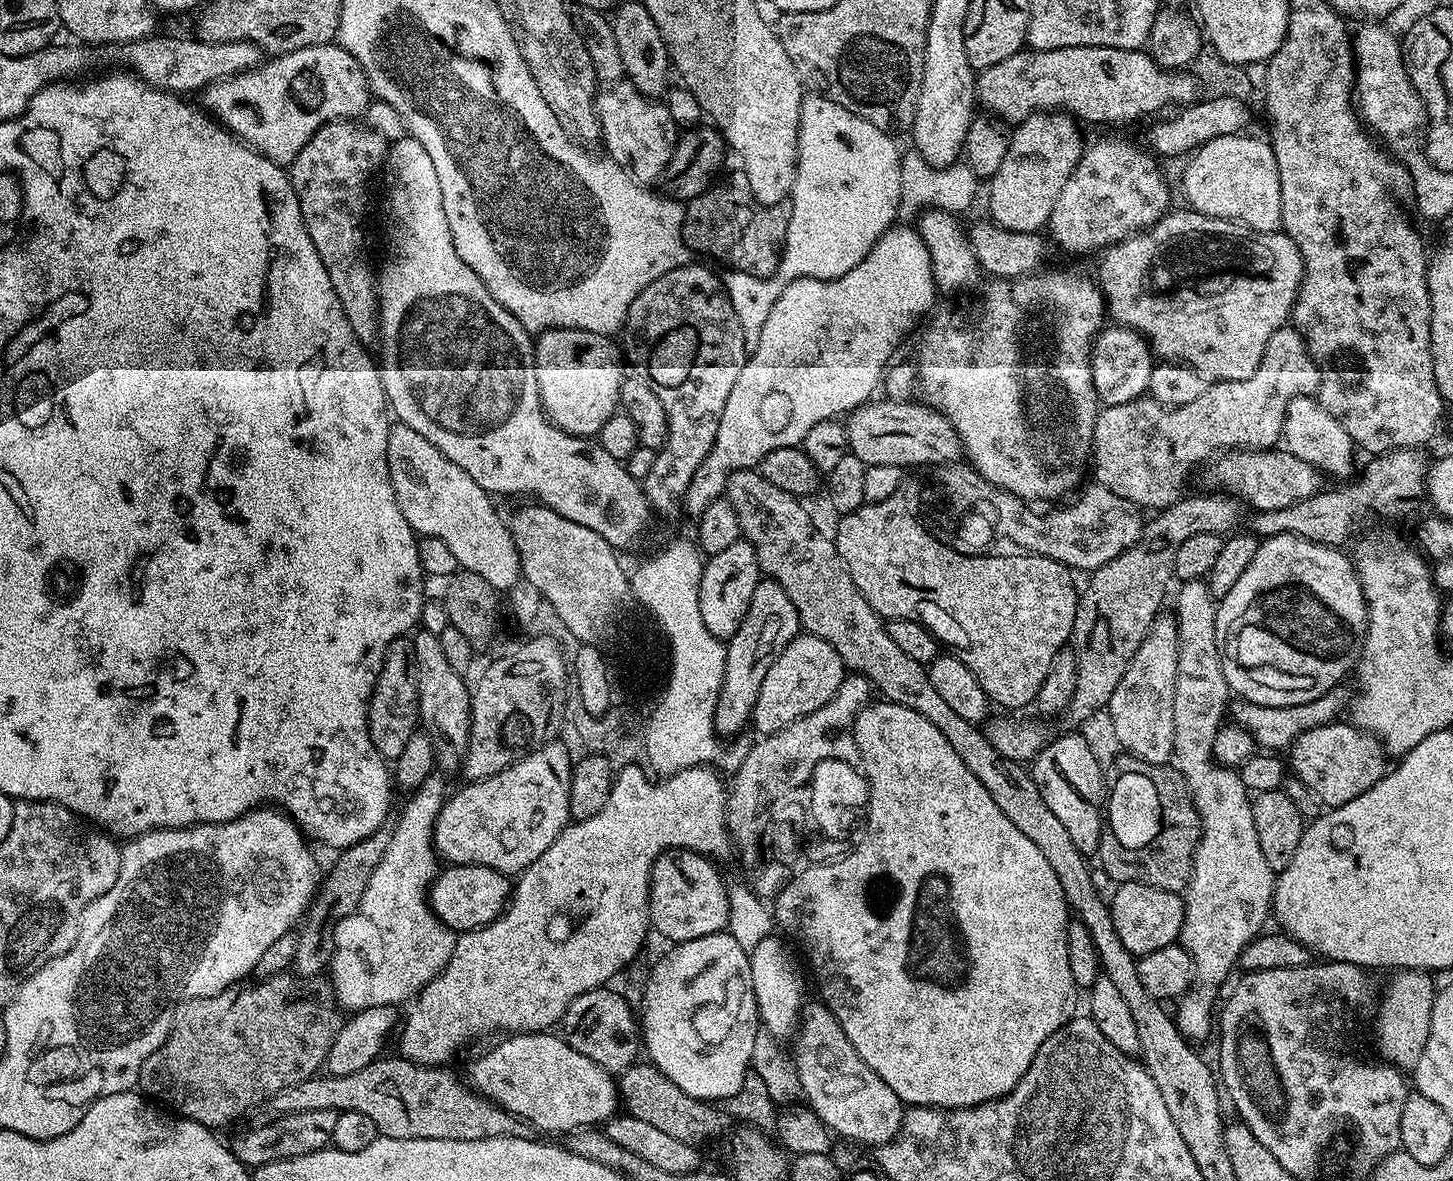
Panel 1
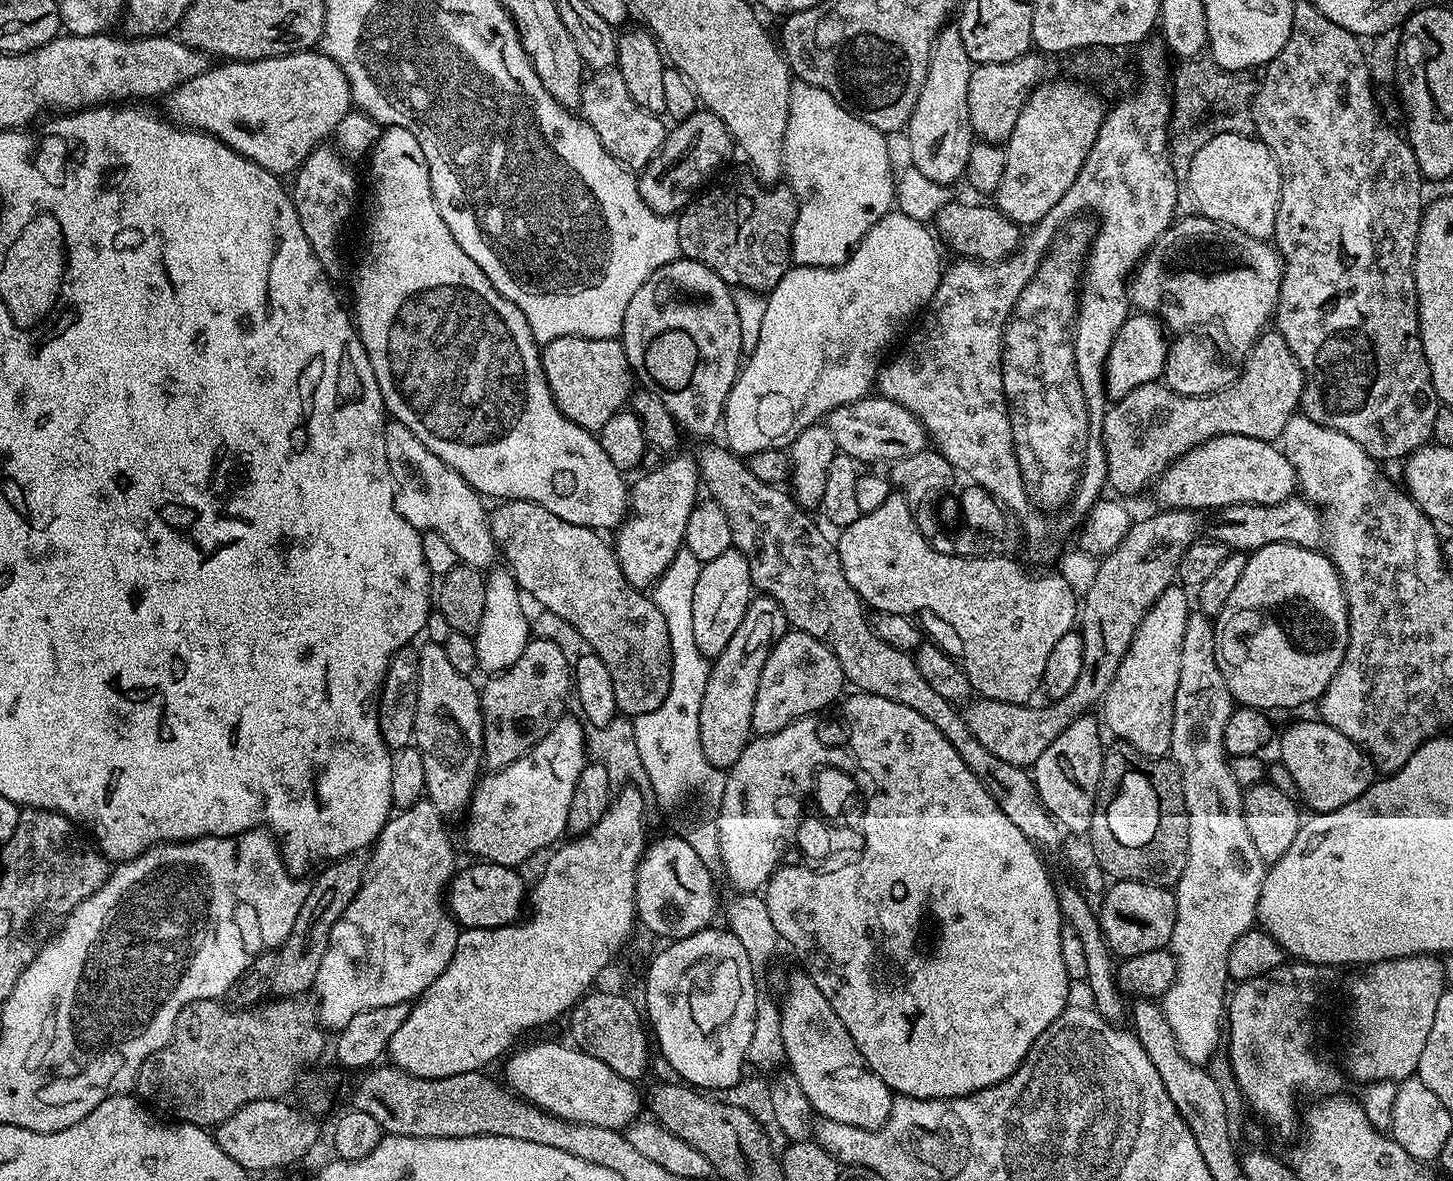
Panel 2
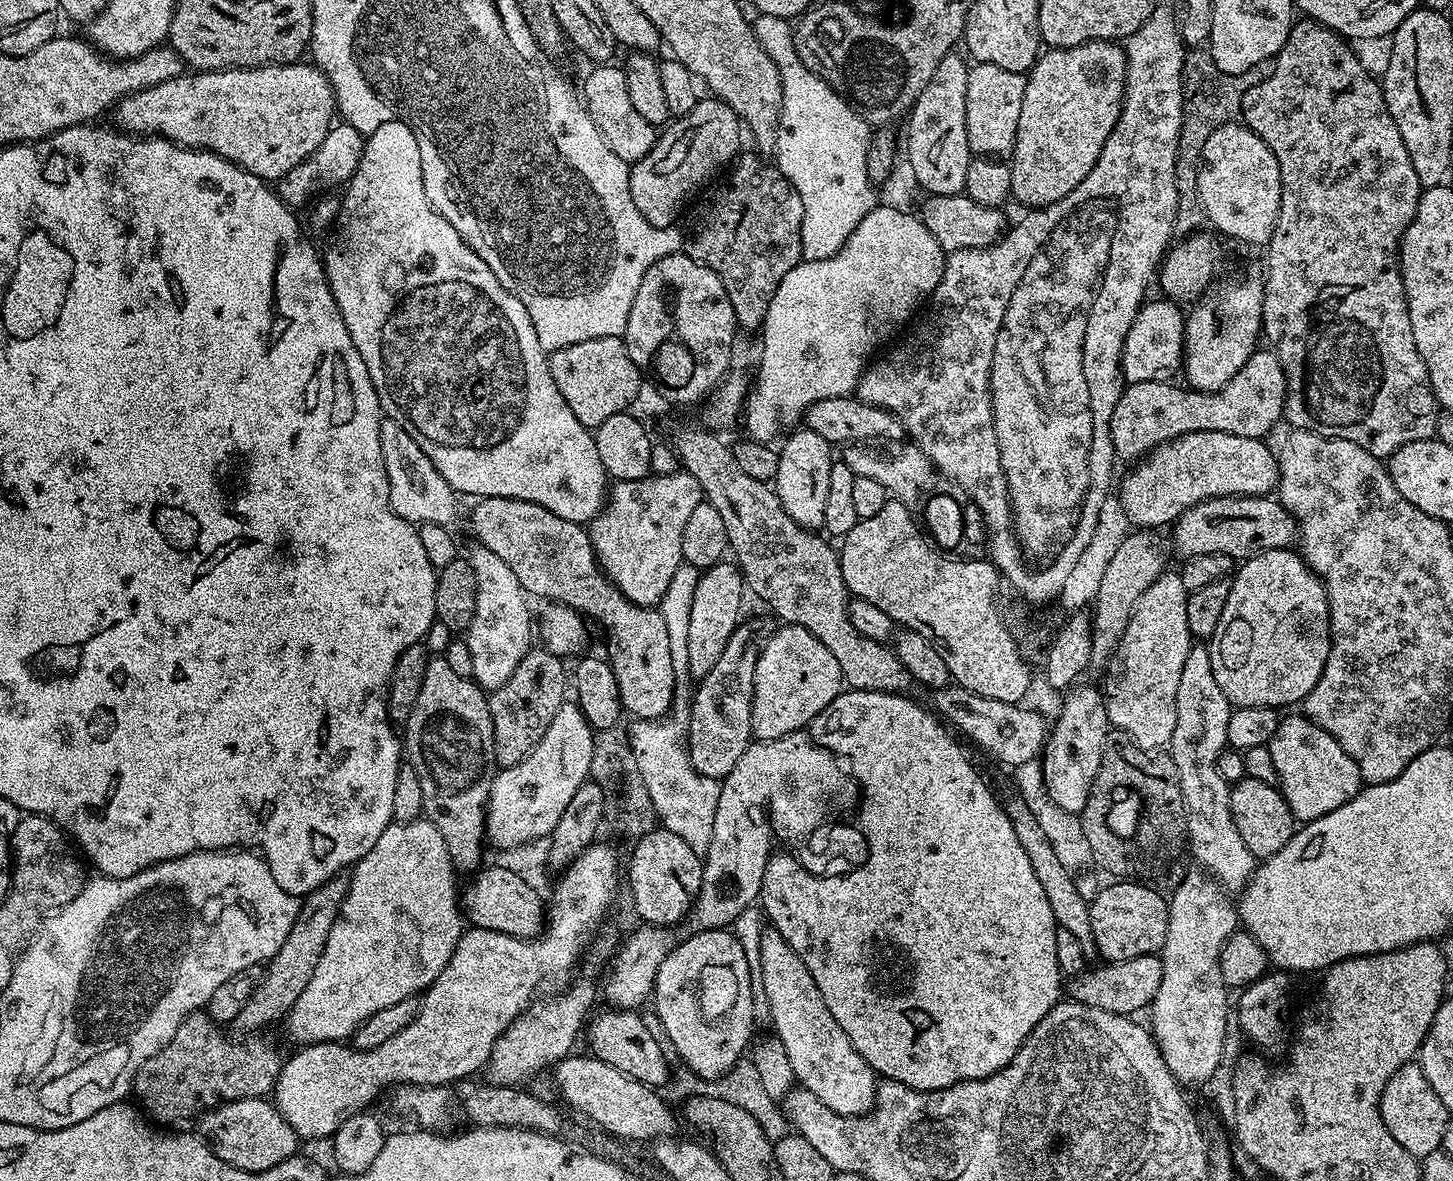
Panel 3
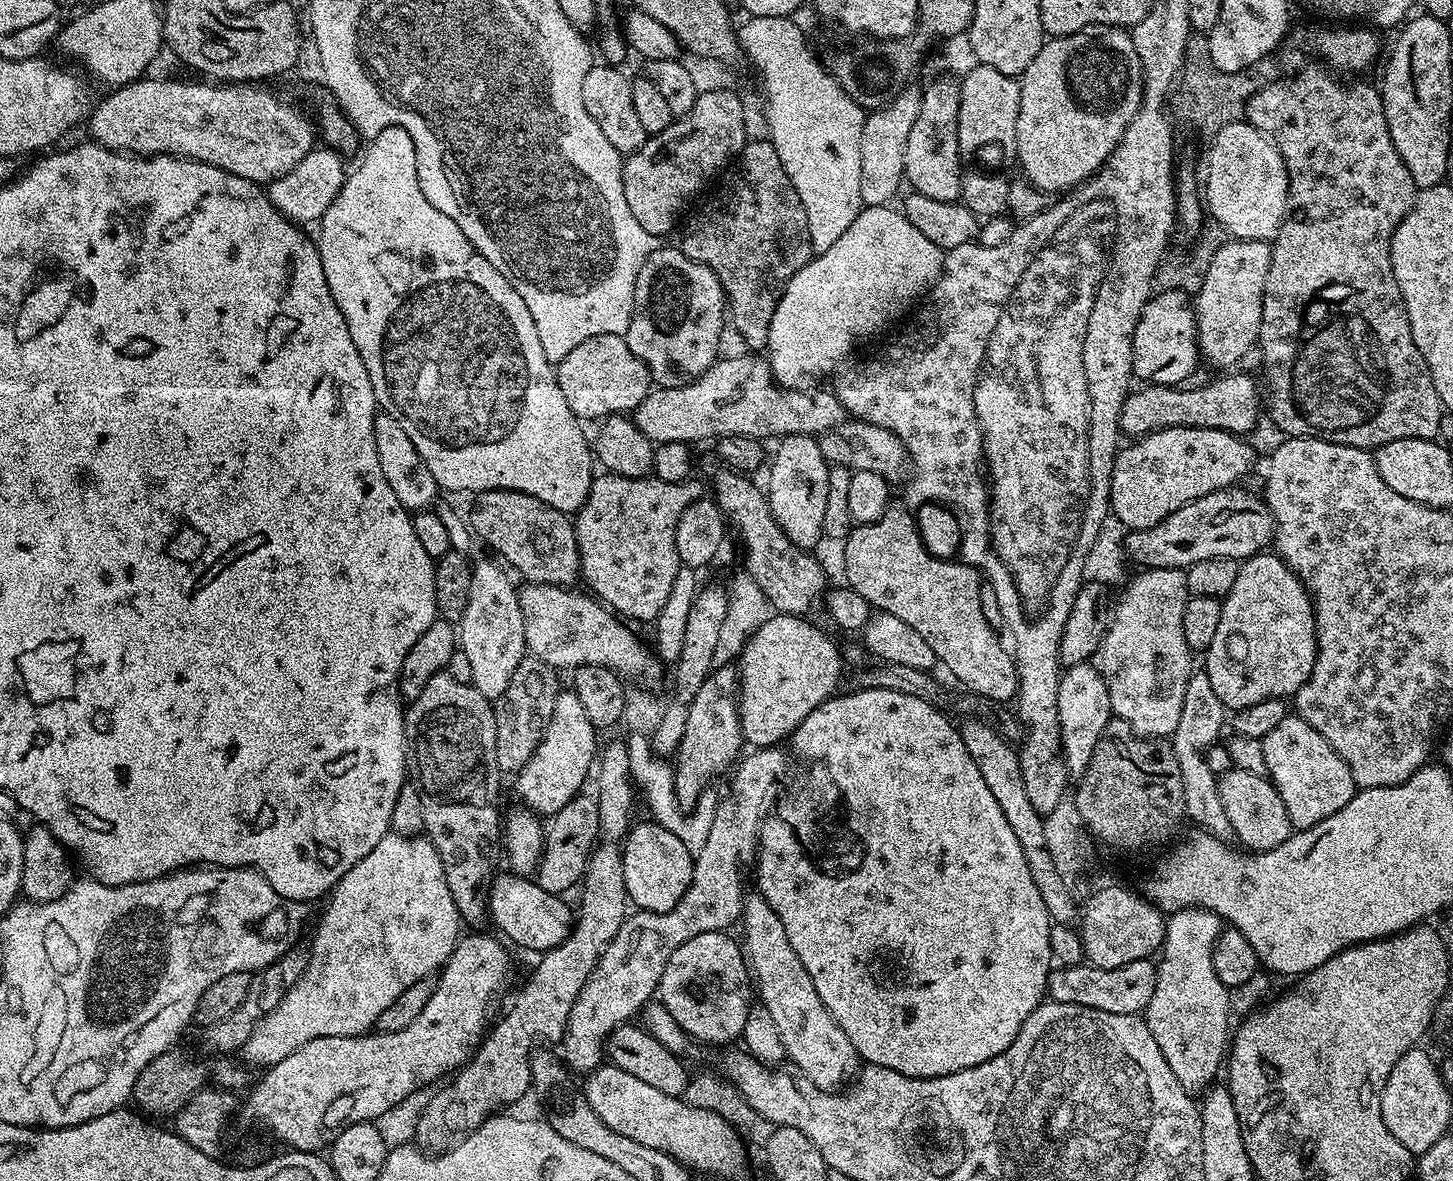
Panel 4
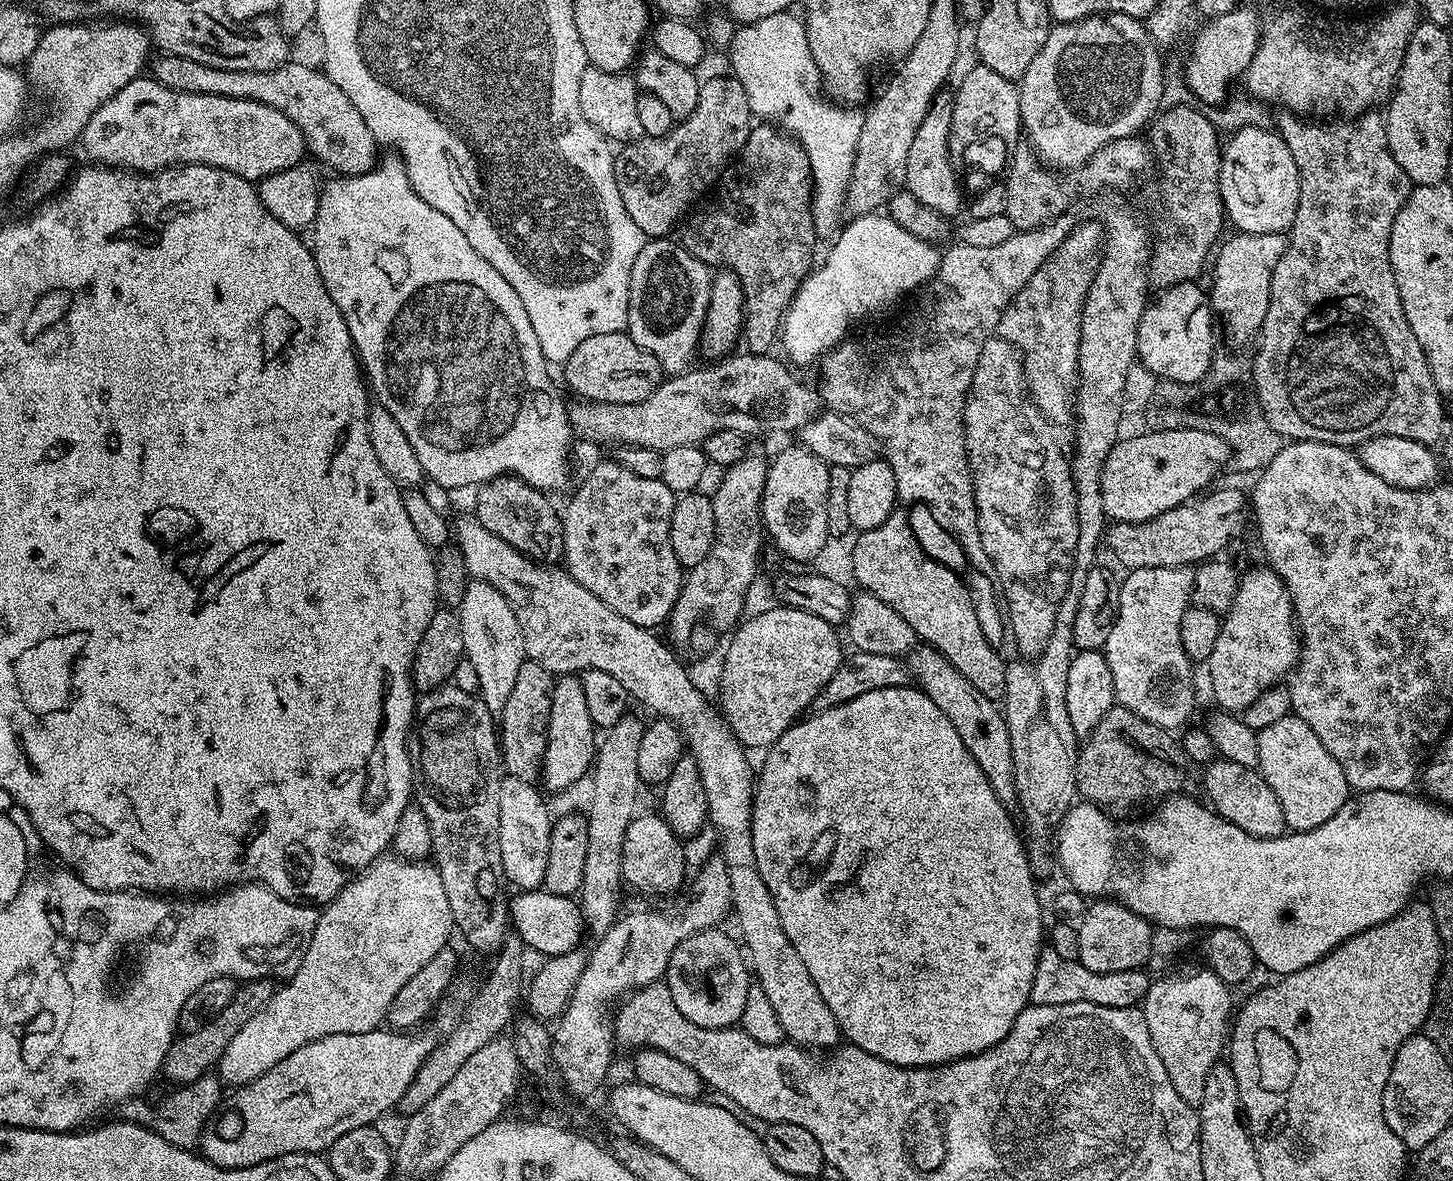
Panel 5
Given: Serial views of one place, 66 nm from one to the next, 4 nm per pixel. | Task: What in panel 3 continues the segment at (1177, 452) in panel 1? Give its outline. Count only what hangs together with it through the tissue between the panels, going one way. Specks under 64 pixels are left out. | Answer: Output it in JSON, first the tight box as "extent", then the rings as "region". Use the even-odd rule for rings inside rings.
{"extent":[1110,350,1288,462],"region":[[[1257,350],[1253,352],[1252,357],[1246,362],[1246,366],[1242,366],[1242,370],[1238,370],[1238,374],[1230,382],[1226,382],[1226,386],[1222,386],[1222,390],[1217,392],[1197,392],[1187,386],[1181,386],[1179,388],[1176,382],[1169,382],[1167,380],[1151,380],[1150,382],[1138,382],[1137,384],[1128,384],[1127,387],[1121,391],[1118,398],[1118,406],[1114,406],[1114,414],[1110,418],[1110,438],[1112,439],[1112,445],[1116,451],[1117,457],[1122,461],[1136,462],[1141,458],[1148,455],[1149,452],[1153,452],[1158,446],[1162,446],[1166,442],[1170,442],[1174,438],[1178,438],[1182,434],[1194,434],[1195,432],[1225,432],[1226,434],[1238,434],[1242,438],[1254,438],[1259,440],[1267,437],[1267,432],[1275,426],[1276,423],[1281,423],[1284,415],[1284,399],[1288,396],[1288,387],[1286,386],[1286,374],[1282,370],[1280,360],[1275,354],[1275,351]]]}

